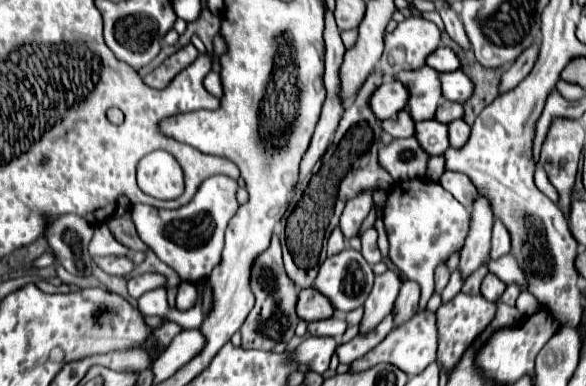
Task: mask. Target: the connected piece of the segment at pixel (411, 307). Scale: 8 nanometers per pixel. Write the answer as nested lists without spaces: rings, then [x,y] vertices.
[[[404,281],[400,295],[394,303],[396,309],[396,325],[406,323],[416,311],[418,311],[418,299],[420,299],[420,287],[416,281]]]

